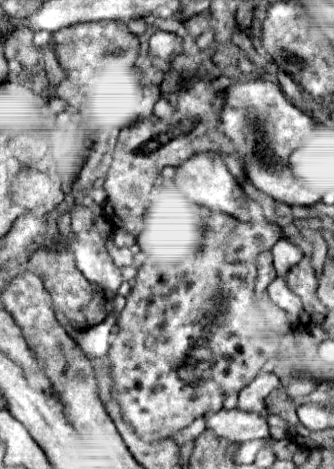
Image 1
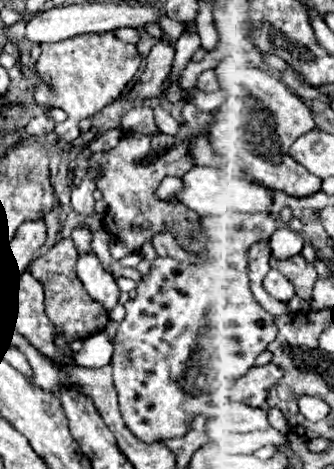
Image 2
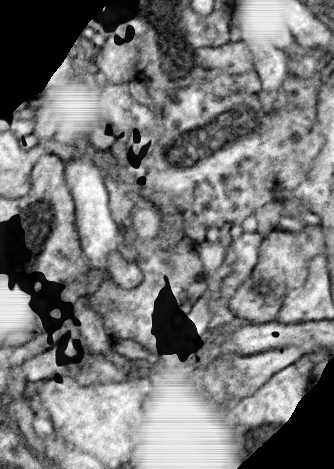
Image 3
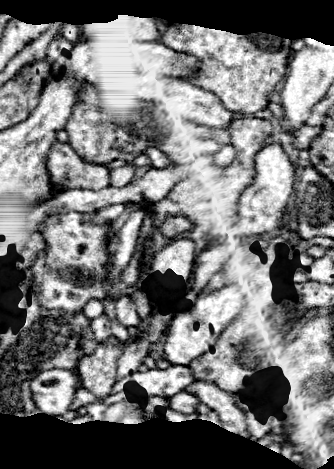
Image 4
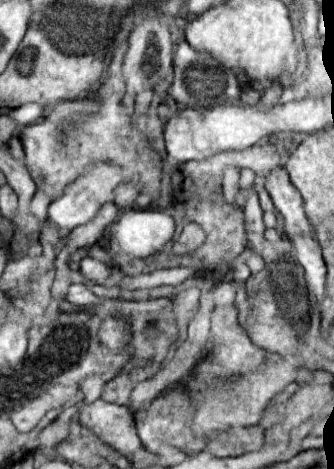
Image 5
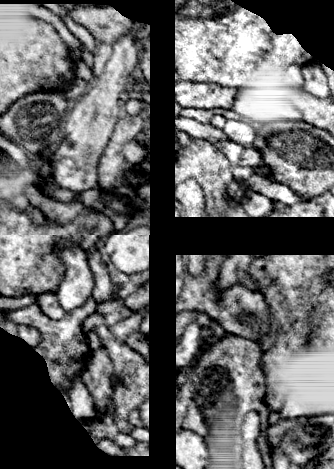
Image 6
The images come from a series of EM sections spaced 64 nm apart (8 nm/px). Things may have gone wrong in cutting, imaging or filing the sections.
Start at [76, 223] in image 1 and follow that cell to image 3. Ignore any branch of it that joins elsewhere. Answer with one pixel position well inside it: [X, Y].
[229, 285]

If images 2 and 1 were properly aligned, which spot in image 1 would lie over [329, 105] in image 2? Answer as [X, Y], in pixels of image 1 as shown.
[329, 115]

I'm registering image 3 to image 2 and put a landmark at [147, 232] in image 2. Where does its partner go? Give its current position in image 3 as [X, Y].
[172, 258]

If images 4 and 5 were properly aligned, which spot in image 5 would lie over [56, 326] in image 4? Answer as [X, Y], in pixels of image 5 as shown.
[71, 340]

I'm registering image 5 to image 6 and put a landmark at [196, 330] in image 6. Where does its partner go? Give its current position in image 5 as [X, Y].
[114, 293]

